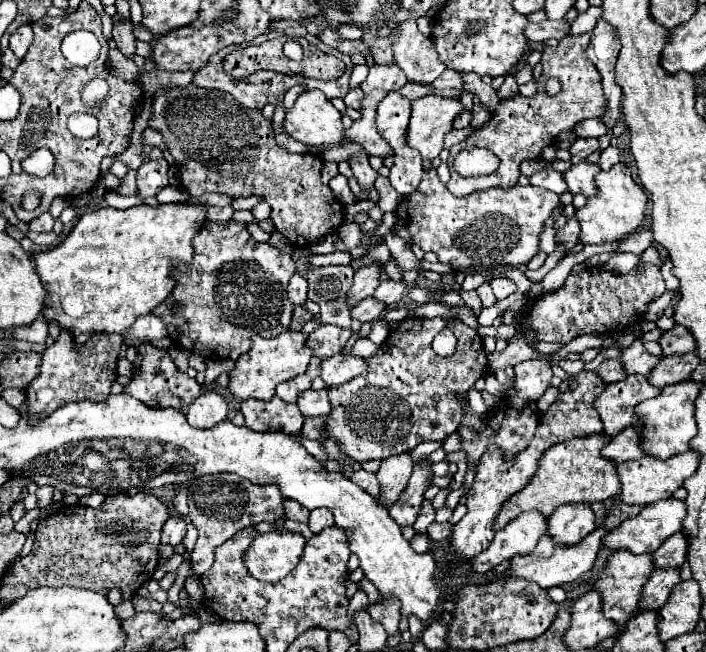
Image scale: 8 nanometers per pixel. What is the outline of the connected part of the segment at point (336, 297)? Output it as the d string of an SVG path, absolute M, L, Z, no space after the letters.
M321 266L309 268L305 272L309 280L309 300L319 304L321 322L351 326L351 308L347 302L347 292L353 286L351 266Z

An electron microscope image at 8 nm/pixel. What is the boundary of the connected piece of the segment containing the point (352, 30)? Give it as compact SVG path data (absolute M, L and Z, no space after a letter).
M341 24L341 26L337 26L337 30L347 40L353 40L353 38L361 38L363 36L363 30L357 28L357 26L353 26L353 24Z

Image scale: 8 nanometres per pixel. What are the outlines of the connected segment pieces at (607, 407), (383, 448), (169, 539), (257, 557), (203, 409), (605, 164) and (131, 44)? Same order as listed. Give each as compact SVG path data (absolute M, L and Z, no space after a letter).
M629 374L621 382L607 384L603 396L595 400L595 408L603 420L605 434L617 436L623 428L635 426L639 416L633 412L635 406L643 400L655 398L661 388L653 386L647 376Z
M405 318L397 330L389 334L385 340L385 346L379 348L379 352L365 362L369 368L365 370L365 376L357 376L349 380L347 384L341 384L337 388L329 390L331 398L331 414L327 418L327 430L331 436L335 436L347 452L349 458L363 462L363 460L383 460L393 454L401 454L407 450L413 450L417 444L425 440L445 440L451 432L455 432L463 418L463 406L467 402L469 390L475 386L475 382L487 372L487 356L483 350L481 336L469 328L463 322L453 322L453 334L457 338L457 350L451 356L439 356L433 352L431 342L433 336L437 336L445 328L445 320L433 318Z
M173 514L173 516L165 522L165 526L163 526L161 542L163 542L163 544L177 546L177 544L183 540L185 532L187 532L187 522L185 522L185 518L181 518L181 516Z
M275 530L257 534L245 552L247 572L261 582L279 582L301 560L305 538L299 532Z
M203 392L197 400L191 402L187 408L187 422L195 428L213 428L215 424L223 422L229 416L229 408L225 398L215 392Z
M609 146L607 150L603 150L603 152L601 152L599 166L601 166L603 170L609 170L609 168L613 168L617 162L619 162L619 150L617 150L617 148Z
M117 18L113 20L113 40L121 50L121 54L127 58L133 58L135 54L135 36L131 30L133 30L131 20L125 20L125 22L119 22Z

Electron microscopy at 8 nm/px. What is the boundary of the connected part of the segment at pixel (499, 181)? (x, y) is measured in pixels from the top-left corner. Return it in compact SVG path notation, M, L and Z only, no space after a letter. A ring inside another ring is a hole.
M589 32L585 34L577 34L577 36L565 36L559 40L557 48L545 48L543 56L541 56L541 64L543 64L543 74L537 82L537 94L531 98L525 98L521 94L517 94L515 98L509 100L501 100L497 110L493 112L491 120L475 130L467 140L455 144L449 150L449 160L447 166L451 170L451 180L447 184L449 192L457 198L469 196L473 192L485 192L489 188L503 188L503 190L511 190L517 184L519 178L519 164L523 160L537 160L541 158L541 150L545 146L551 146L553 140L557 138L557 134L565 132L565 130L573 130L581 120L587 118L601 118L607 112L607 100L603 96L603 88L601 88L601 76L597 72L597 68L593 68L593 64L589 64L589 58L585 56L585 48L589 44ZM549 78L557 78L561 82L561 92L557 96L547 96L545 94L545 82ZM465 148L487 148L491 150L499 160L499 170L495 174L489 176L459 176L453 170L453 160L455 156L465 150Z

